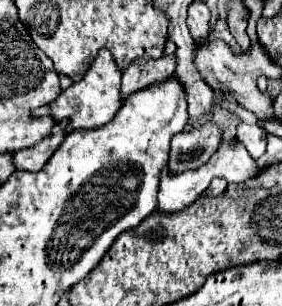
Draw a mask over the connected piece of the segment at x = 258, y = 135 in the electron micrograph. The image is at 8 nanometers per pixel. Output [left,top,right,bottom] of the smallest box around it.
[236,123,266,159]

